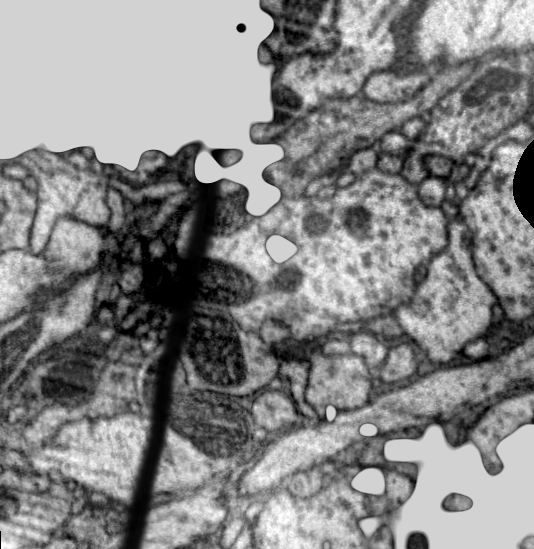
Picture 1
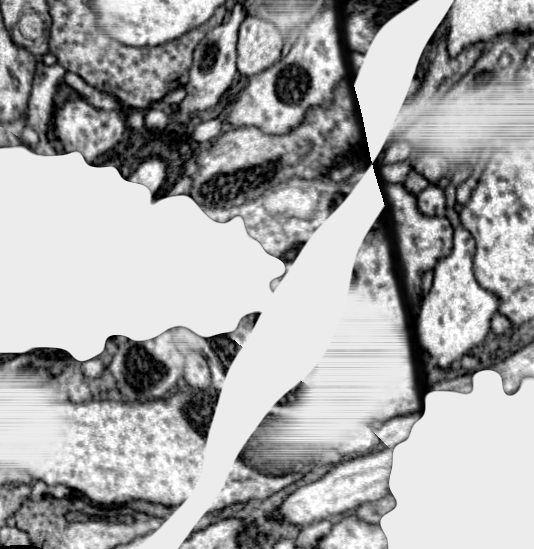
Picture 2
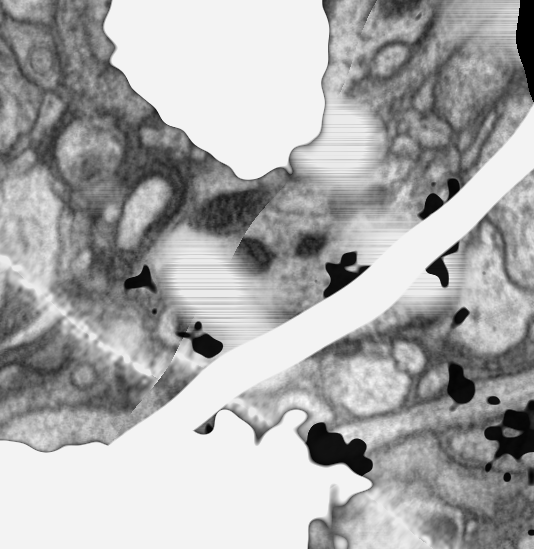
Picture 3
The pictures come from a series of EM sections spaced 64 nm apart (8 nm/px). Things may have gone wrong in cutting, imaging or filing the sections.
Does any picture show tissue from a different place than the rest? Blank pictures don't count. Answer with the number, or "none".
none

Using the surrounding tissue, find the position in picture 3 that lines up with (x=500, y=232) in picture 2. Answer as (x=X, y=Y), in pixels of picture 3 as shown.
(x=525, y=225)

